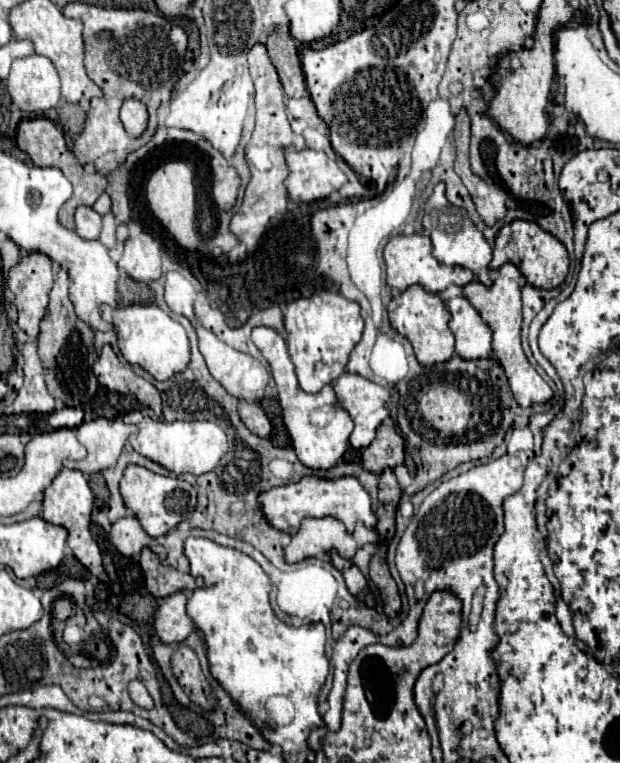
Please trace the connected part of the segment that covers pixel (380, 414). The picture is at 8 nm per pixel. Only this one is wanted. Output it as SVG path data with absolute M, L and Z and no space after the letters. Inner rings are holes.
M344 372L334 382L334 392L354 420L350 444L354 448L366 448L374 440L376 428L388 418L388 390L360 374Z

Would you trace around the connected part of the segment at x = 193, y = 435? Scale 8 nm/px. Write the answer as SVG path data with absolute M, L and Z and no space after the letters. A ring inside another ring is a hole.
M148 420L140 426L140 430L136 434L130 436L130 444L138 454L162 464L164 468L168 468L176 474L184 474L184 472L206 474L228 452L228 442L226 442L224 430L214 422L202 422L202 420L194 420L194 422Z

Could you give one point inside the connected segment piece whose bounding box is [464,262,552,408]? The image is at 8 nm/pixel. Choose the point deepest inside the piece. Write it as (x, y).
(500, 305)

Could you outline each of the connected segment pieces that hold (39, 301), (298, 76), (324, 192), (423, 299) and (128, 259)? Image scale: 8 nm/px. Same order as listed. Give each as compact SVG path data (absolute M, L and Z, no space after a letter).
M28 252L28 254L24 254L20 258L20 262L8 270L8 288L14 292L12 304L18 310L18 326L30 338L38 336L38 326L40 326L42 316L46 314L48 292L52 288L52 282L54 282L54 262L48 256L44 256L42 252Z
M276 28L268 36L266 48L268 48L272 64L278 70L286 96L302 96L306 92L304 72L300 66L296 44L294 44L292 36L288 34L288 28Z
M288 148L286 162L290 168L286 188L290 198L298 202L328 198L334 190L340 190L348 182L338 164L320 150L304 148L298 152L294 148Z
M414 284L390 300L388 316L394 330L398 330L402 336L406 336L412 342L414 354L422 366L446 362L454 356L454 334L448 328L450 312L446 308L446 302L440 298L440 294L428 292L422 286Z
M140 232L126 240L124 254L118 260L118 268L122 268L136 282L150 282L162 276L162 250L160 244L148 234Z

